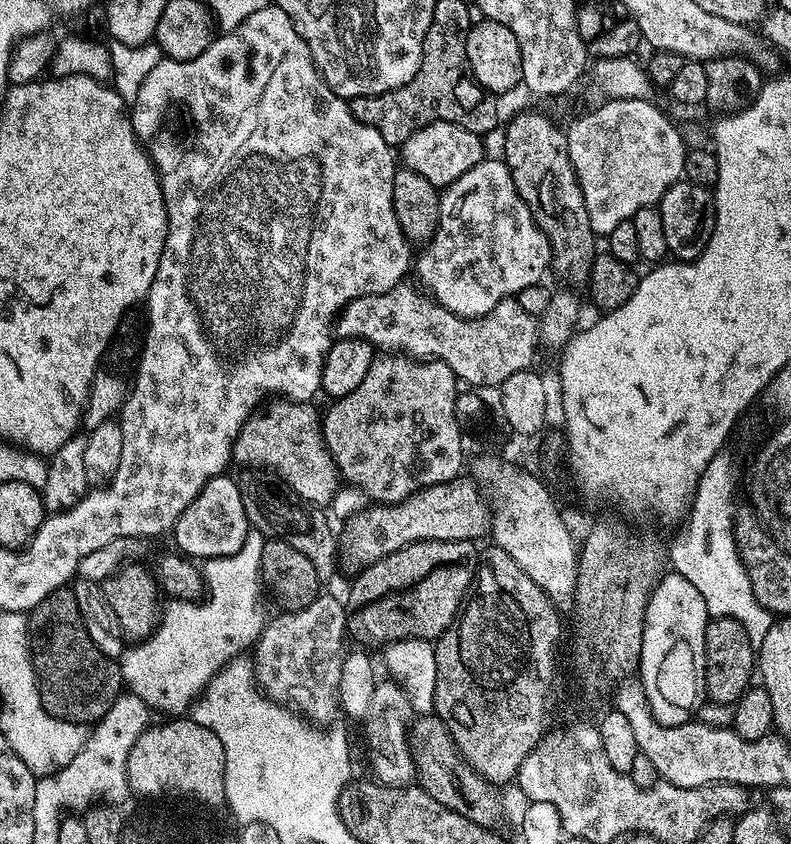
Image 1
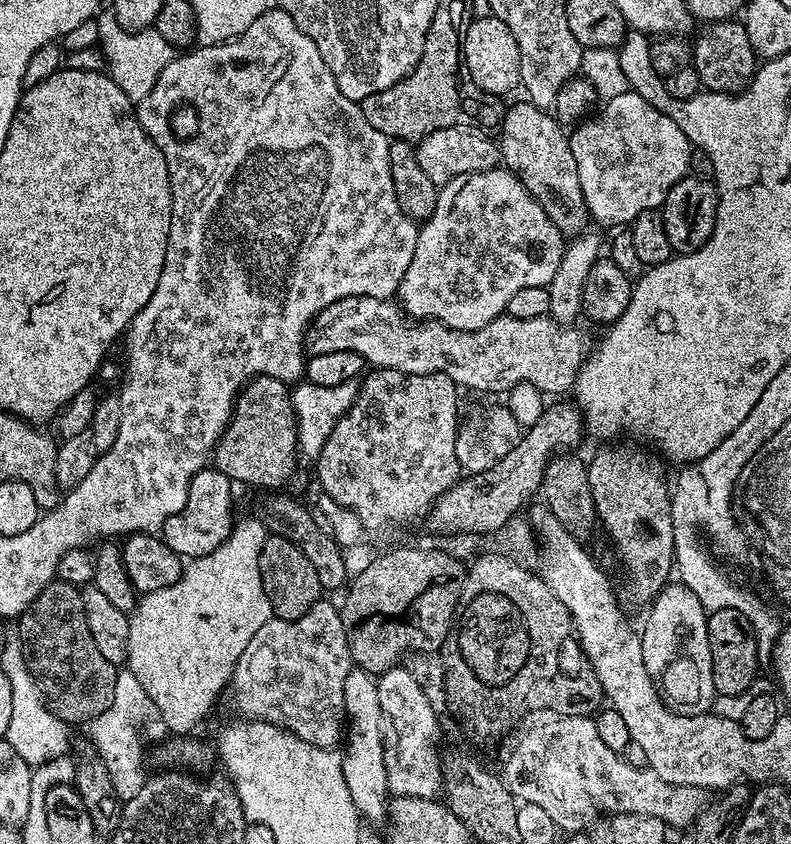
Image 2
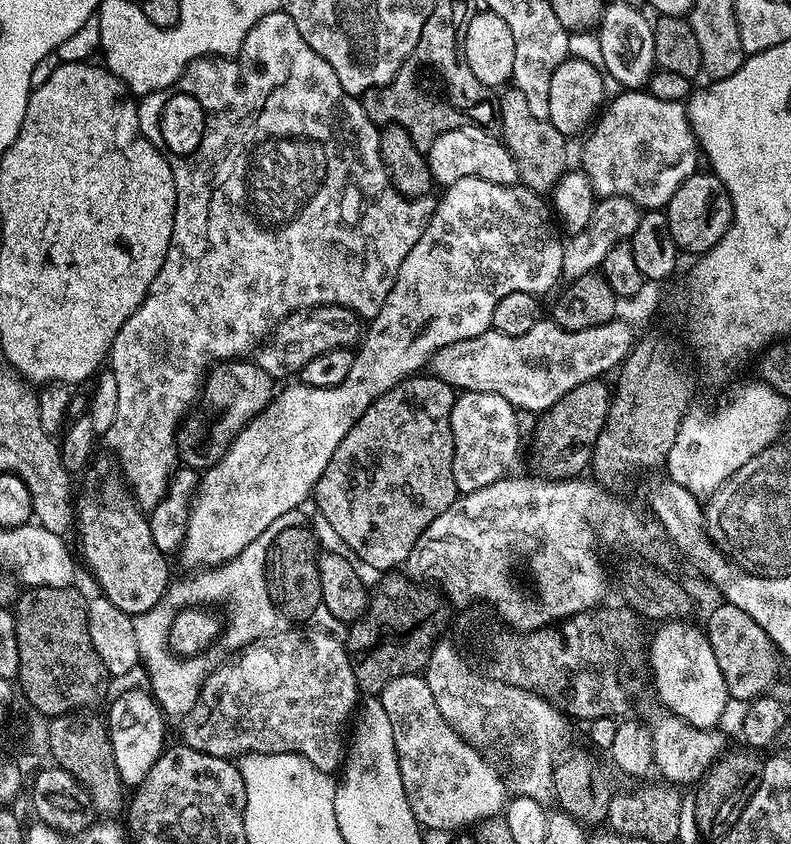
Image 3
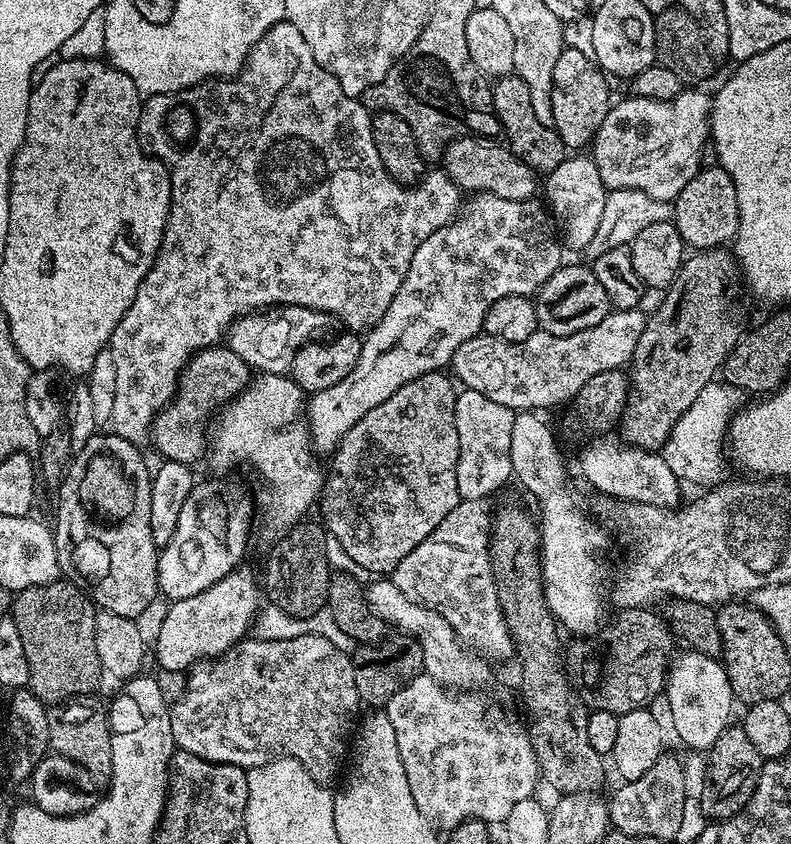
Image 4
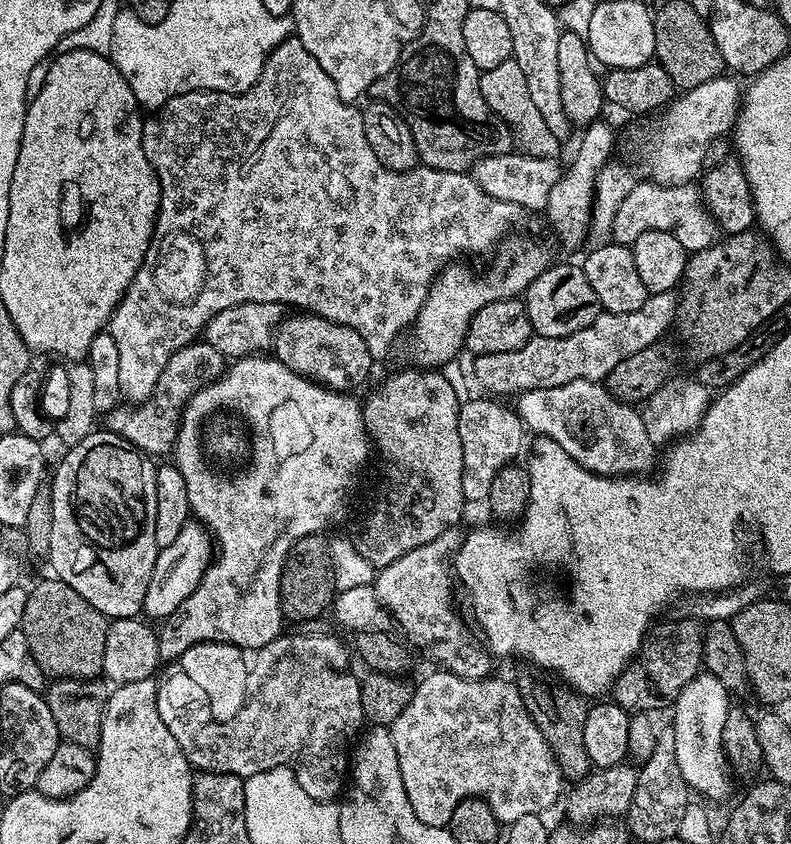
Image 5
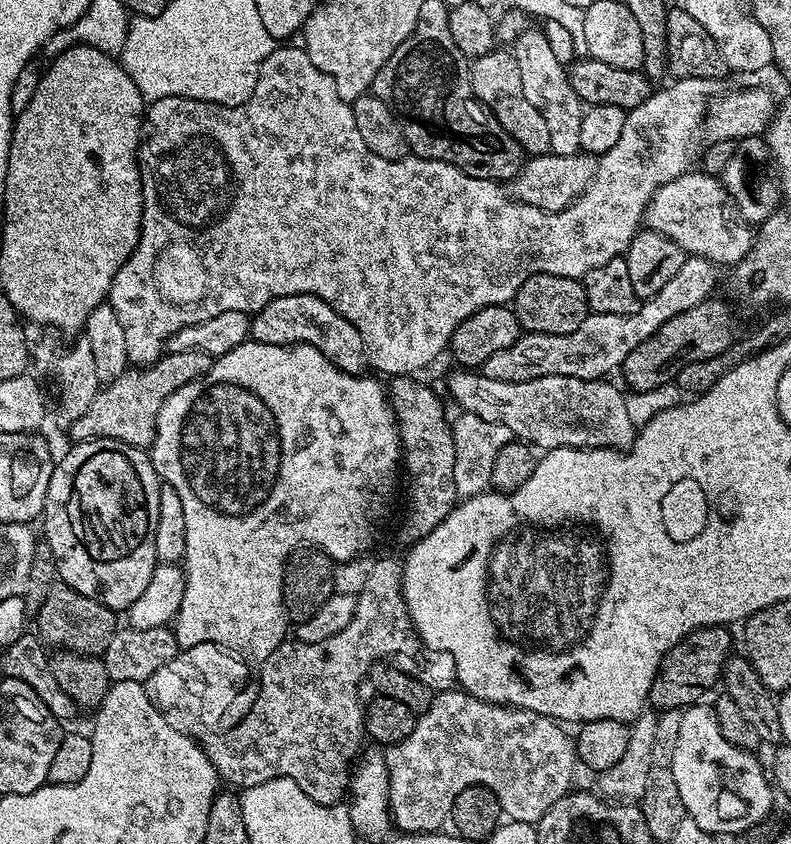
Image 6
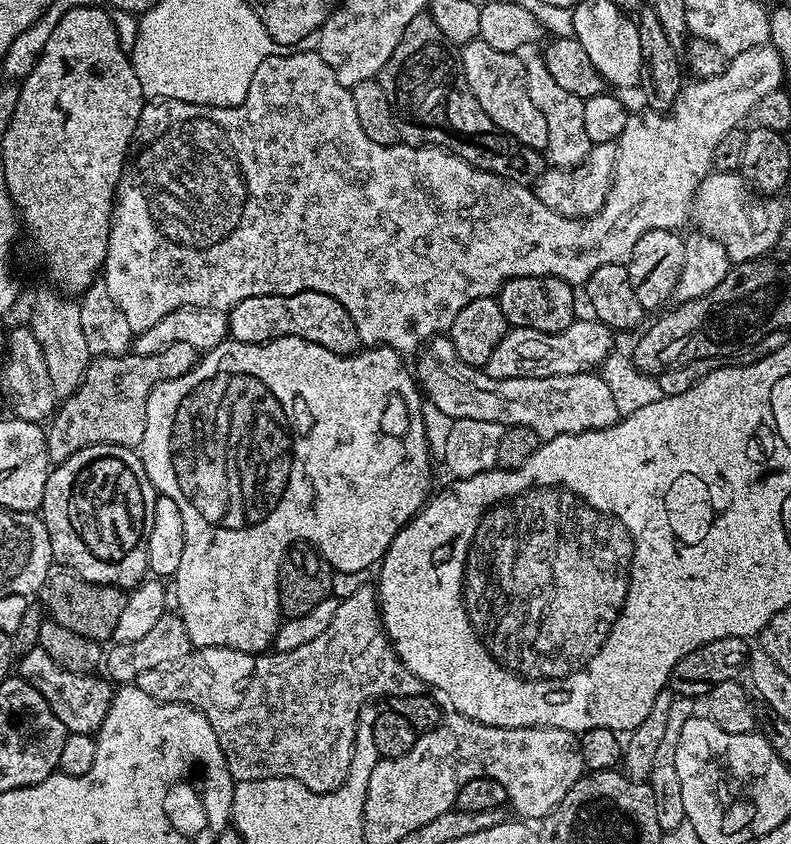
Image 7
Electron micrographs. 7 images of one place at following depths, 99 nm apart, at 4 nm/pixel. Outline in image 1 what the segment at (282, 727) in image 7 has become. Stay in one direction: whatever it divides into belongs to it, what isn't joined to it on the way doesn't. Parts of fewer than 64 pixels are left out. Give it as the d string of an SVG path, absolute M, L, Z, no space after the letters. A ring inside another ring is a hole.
M321 594L310 606L297 612L284 612L277 620L269 619L254 644L254 667L258 684L277 704L283 704L297 713L303 714L317 726L328 726L340 708L338 678L344 648L344 636L348 626L346 604L336 596Z

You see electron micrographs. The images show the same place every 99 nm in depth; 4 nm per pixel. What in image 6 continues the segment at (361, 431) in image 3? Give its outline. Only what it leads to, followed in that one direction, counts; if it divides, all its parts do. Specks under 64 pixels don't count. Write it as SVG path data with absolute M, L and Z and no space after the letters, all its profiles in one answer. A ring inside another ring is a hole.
M411 375L395 377L387 385L386 391L390 407L396 413L396 427L400 430L400 446L402 449L402 468L408 471L408 505L404 508L404 525L400 528L400 536L408 542L419 542L452 513L458 503L454 486L454 434L450 416L444 413L444 404L436 397L432 388L427 388L420 378Z

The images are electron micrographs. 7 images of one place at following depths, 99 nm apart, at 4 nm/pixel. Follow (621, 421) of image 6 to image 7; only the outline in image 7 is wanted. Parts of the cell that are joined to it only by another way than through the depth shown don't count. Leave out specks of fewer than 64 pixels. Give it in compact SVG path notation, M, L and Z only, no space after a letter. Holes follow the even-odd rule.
M444 334L432 337L415 360L414 376L427 403L432 403L442 415L452 420L474 418L505 426L517 424L534 430L534 434L544 440L552 440L562 434L609 428L621 419L618 406L614 404L614 394L610 394L610 386L603 375L595 371L550 378L490 378L487 371L471 368L462 362L451 339Z

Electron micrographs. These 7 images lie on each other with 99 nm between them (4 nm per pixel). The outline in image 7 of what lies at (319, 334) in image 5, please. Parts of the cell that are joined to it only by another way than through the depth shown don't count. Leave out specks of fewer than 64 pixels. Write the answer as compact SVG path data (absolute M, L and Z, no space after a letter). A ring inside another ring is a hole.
M299 292L289 296L255 296L227 309L229 337L243 344L264 344L283 336L301 336L318 346L326 346L334 354L351 356L361 347L354 318L330 294Z

